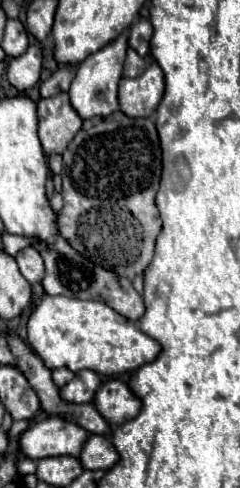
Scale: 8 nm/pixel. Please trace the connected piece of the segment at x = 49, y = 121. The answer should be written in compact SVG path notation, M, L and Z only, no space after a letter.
M68 93L38 101L38 137L46 155L62 153L82 127L82 117L70 103Z

